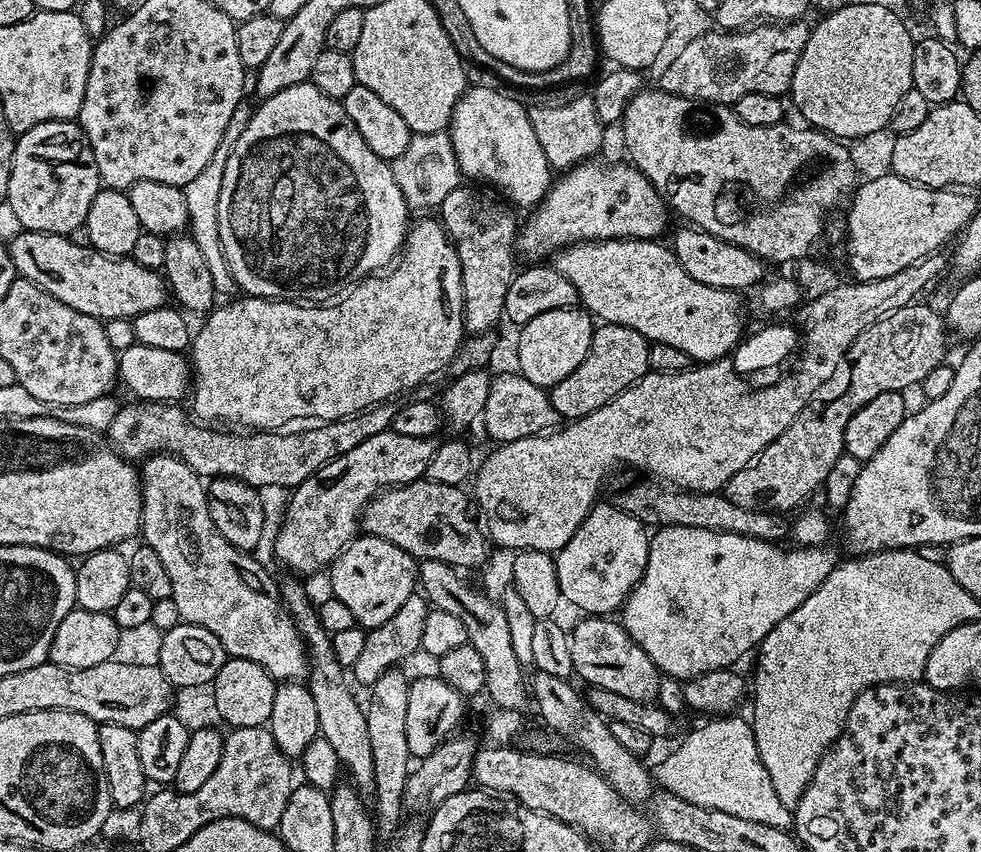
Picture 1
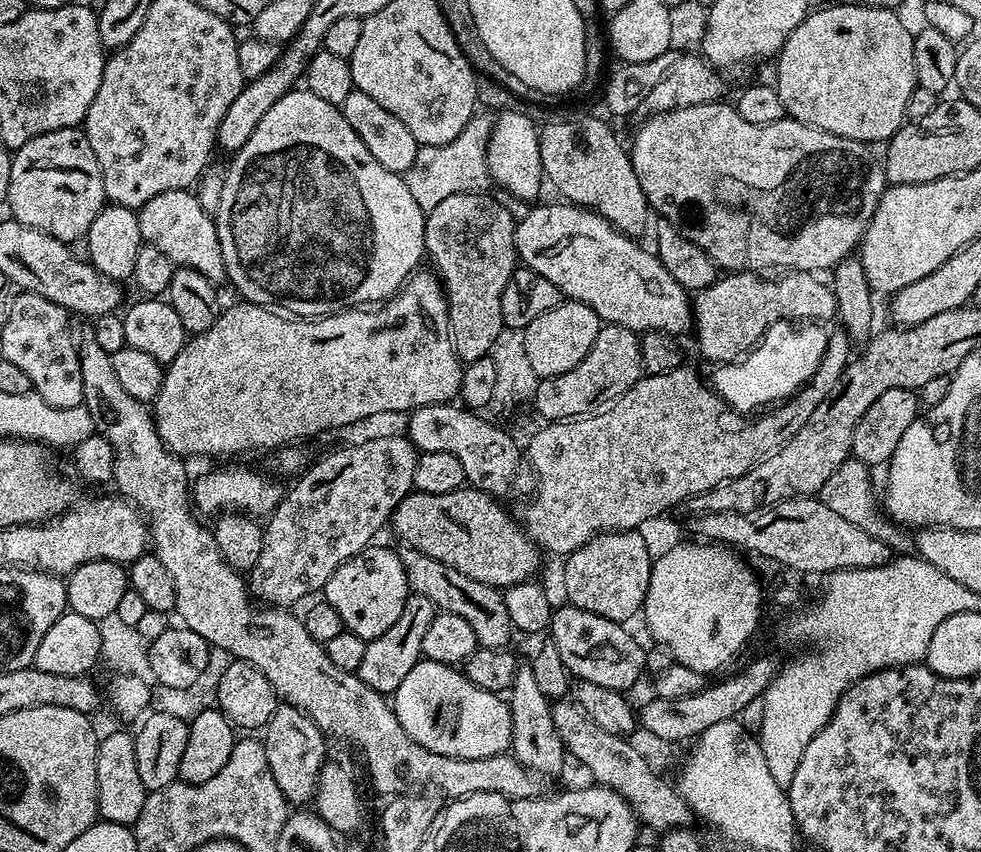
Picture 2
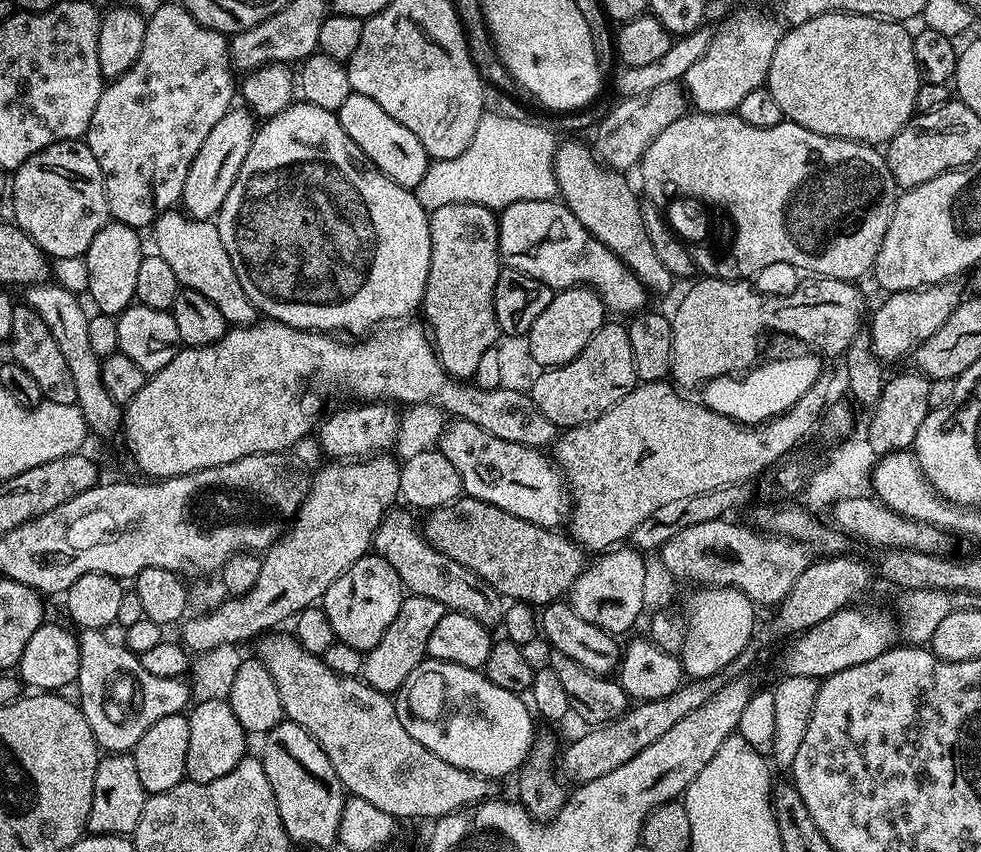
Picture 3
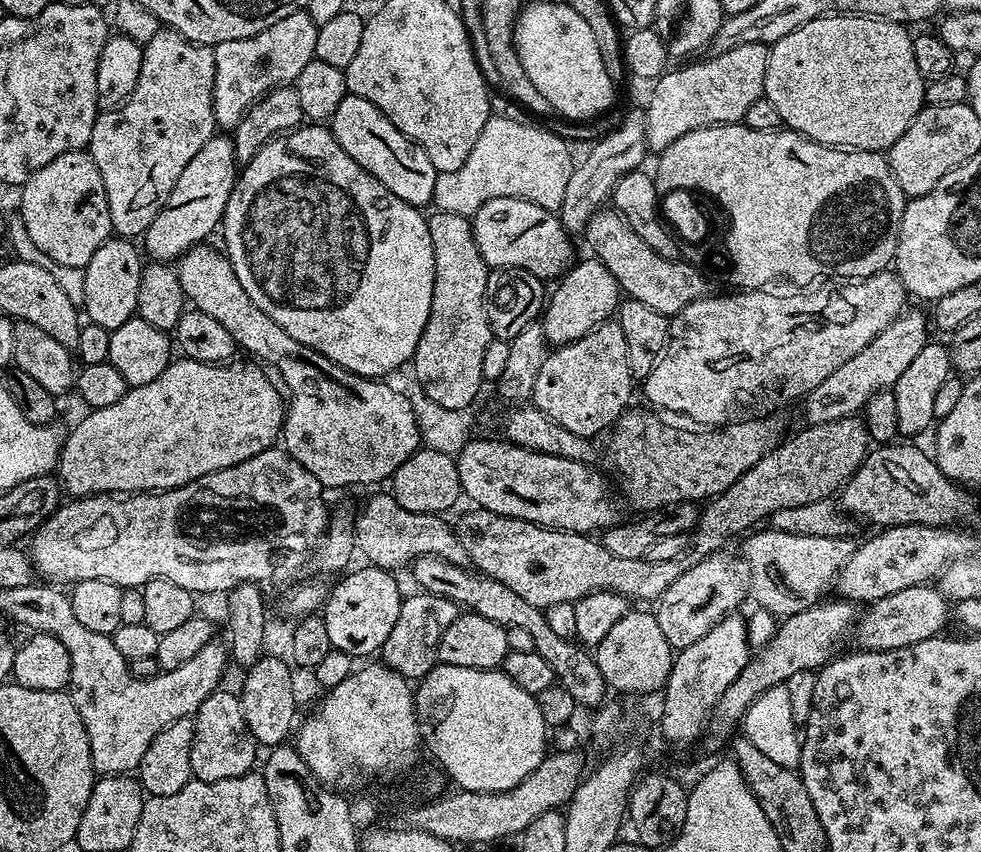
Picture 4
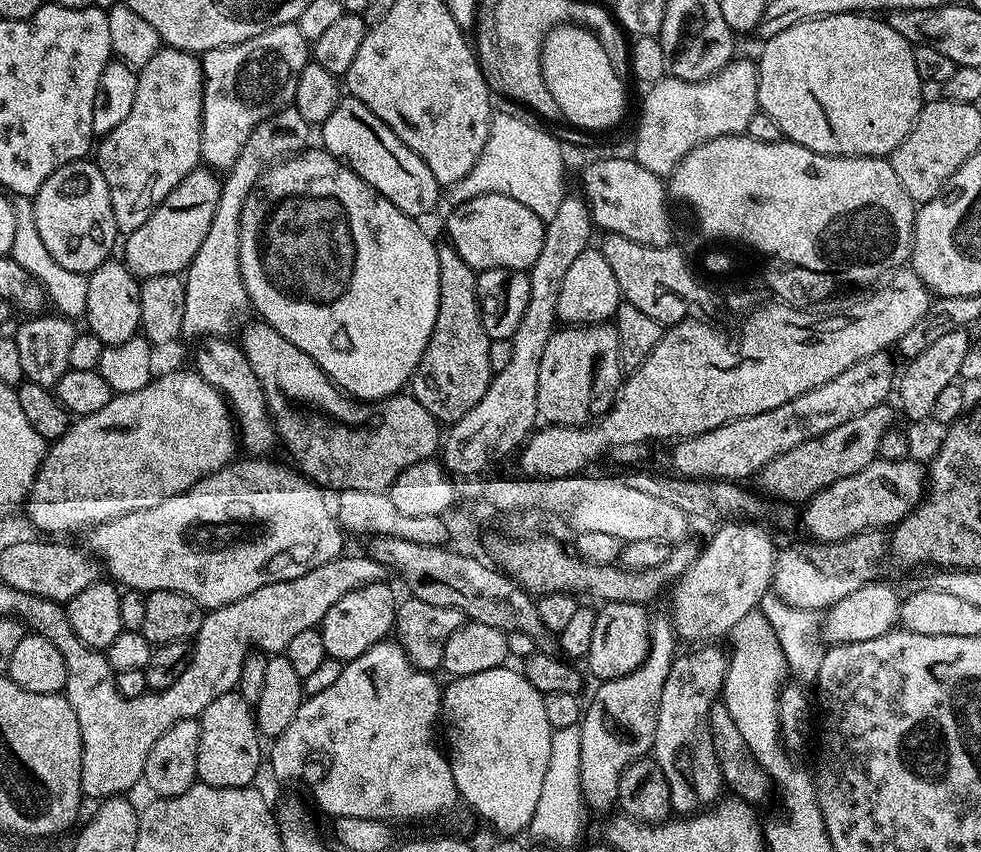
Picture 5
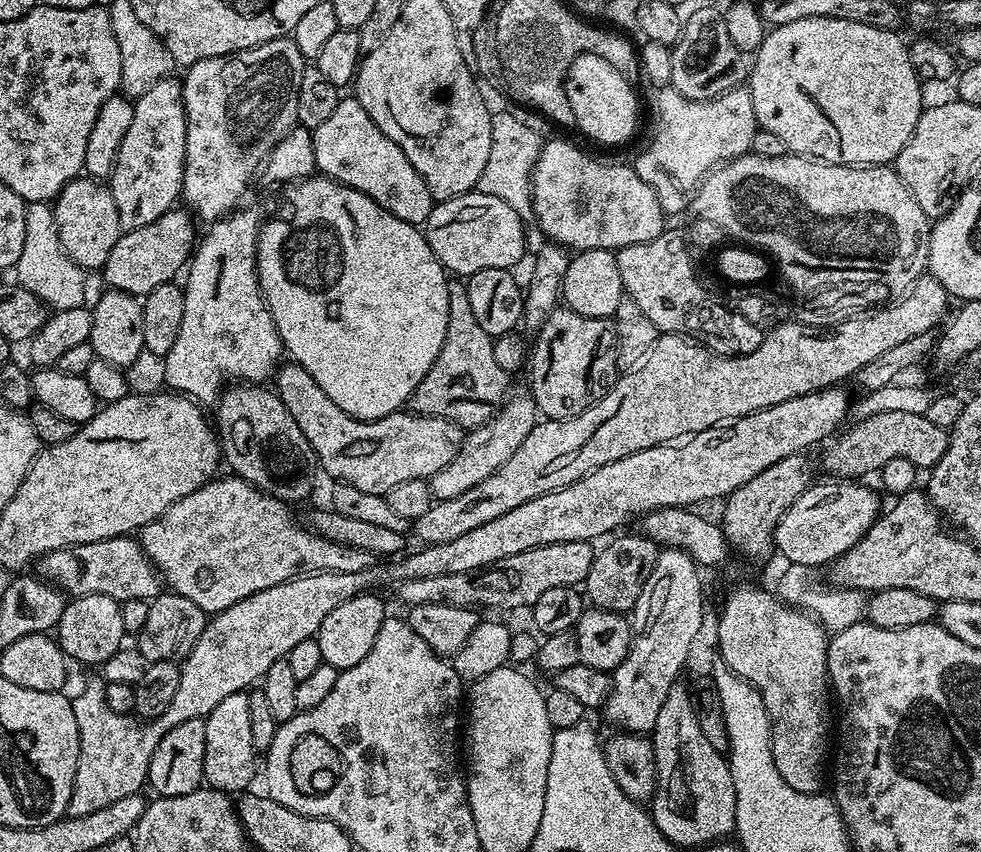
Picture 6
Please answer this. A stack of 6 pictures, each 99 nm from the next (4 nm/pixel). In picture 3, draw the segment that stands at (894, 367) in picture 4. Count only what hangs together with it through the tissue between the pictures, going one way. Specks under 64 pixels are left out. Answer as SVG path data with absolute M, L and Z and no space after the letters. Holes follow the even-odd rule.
M945 282L934 284L927 288L915 288L905 292L889 292L883 298L884 301L876 308L876 313L871 313L870 335L872 337L872 349L881 362L888 360L900 360L903 356L911 357L918 345L926 342L950 314L960 305L962 293L959 283Z

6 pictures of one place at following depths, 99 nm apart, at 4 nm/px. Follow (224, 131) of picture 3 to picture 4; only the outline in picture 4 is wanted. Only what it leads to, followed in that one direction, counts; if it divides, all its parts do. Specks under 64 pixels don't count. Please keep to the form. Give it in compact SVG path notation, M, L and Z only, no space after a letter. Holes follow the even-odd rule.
M214 134L190 158L186 170L182 170L178 182L174 182L174 190L170 190L168 202L162 206L162 210L150 222L150 226L144 232L142 243L143 251L149 252L151 259L156 262L172 262L184 255L189 248L195 248L197 244L203 244L209 238L212 231L217 231L221 225L226 202L236 185L238 165L236 163L236 151L231 139L224 134Z

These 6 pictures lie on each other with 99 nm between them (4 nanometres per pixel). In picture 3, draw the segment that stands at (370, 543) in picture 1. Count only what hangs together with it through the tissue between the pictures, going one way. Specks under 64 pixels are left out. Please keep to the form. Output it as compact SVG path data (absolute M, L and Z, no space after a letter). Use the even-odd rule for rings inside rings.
M376 556L354 562L326 590L322 607L326 618L334 626L337 640L346 642L346 646L354 646L367 650L378 646L382 634L386 634L386 626L394 622L396 610L402 606L406 595L403 584L397 581L394 570L386 558Z

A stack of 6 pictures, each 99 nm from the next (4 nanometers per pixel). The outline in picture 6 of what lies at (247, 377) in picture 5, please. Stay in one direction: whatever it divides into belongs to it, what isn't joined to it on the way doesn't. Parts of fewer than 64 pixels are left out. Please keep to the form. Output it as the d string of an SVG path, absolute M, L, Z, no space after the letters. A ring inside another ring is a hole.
M236 382L225 387L220 393L218 403L215 405L216 420L214 416L214 428L218 433L218 443L225 465L229 464L235 475L250 482L260 492L270 494L274 498L285 502L292 500L304 500L312 492L316 484L316 472L318 476L318 465L316 455L306 442L302 430L298 430L298 422L290 418L290 410L282 406L280 397L276 395L271 387L261 386L256 382Z

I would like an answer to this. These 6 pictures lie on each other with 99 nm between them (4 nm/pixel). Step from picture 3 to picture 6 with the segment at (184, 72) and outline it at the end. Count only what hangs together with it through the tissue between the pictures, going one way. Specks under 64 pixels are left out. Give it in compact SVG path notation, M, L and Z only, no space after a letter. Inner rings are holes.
M179 79L155 80L141 96L134 100L134 118L122 146L118 146L118 158L110 177L114 206L118 206L118 222L124 232L133 232L142 226L150 226L162 214L173 211L175 200L181 199L184 190L184 163L186 162L186 110L184 109L184 85Z

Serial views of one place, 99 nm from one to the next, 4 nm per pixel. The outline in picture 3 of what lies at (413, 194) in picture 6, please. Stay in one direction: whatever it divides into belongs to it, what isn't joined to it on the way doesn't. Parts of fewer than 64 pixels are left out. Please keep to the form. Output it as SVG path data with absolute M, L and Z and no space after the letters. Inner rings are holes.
M353 92L350 98L346 98L346 102L342 102L338 115L342 130L346 130L346 134L350 134L354 142L358 142L358 150L362 150L362 154L366 154L366 158L370 158L370 162L374 162L374 166L382 170L382 174L386 174L403 188L414 190L418 182L422 182L430 163L426 146L422 146L422 142L418 142L417 136L406 130L402 122L394 122L394 118L390 118L390 114L386 114L386 110L378 106L378 102Z

